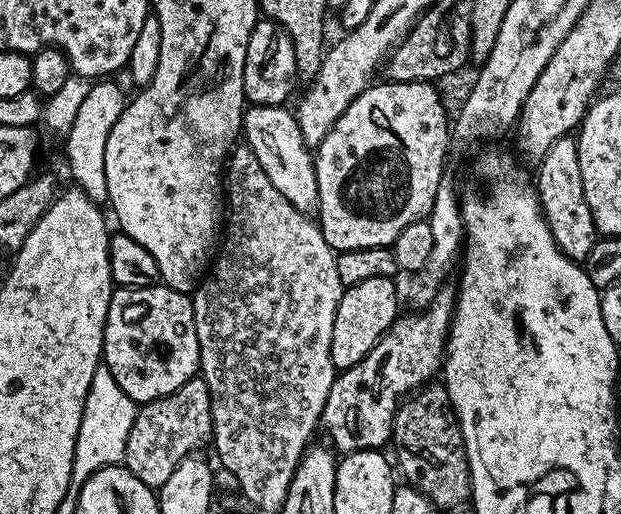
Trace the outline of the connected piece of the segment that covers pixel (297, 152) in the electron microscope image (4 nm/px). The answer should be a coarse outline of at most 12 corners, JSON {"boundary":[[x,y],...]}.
{"boundary":[[250,105],[245,146],[268,181],[313,216],[314,155],[289,106]]}

